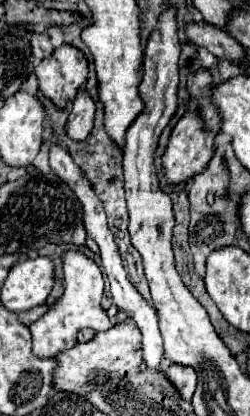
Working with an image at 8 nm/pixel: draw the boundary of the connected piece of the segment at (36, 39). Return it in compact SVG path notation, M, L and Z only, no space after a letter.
M32 32L30 36L30 48L32 48L32 54L34 58L42 60L42 58L48 58L52 54L52 44L50 44L50 38L46 34L38 34L38 32Z

